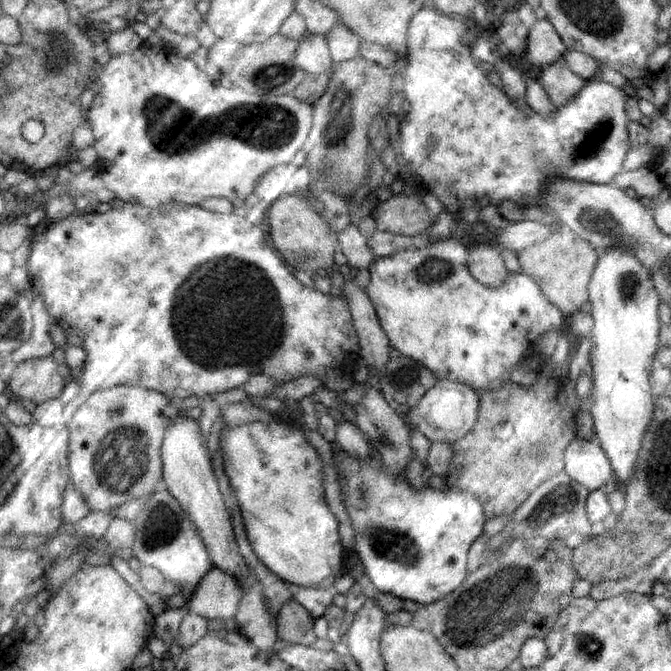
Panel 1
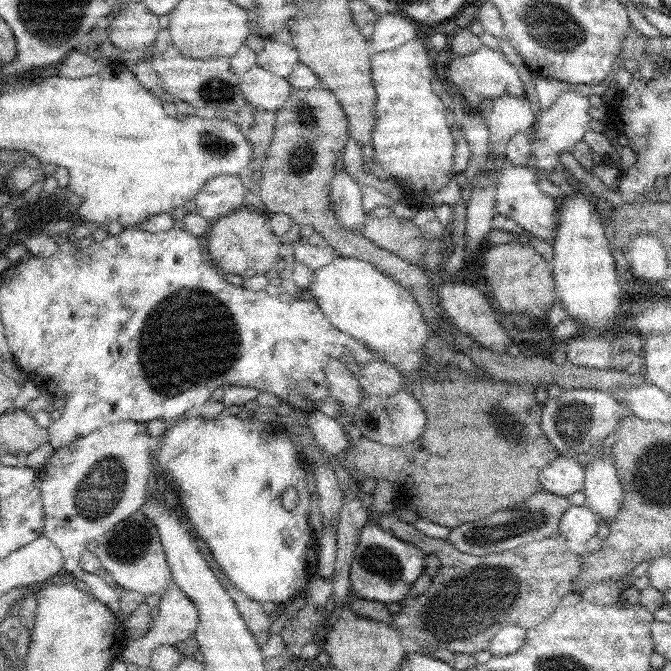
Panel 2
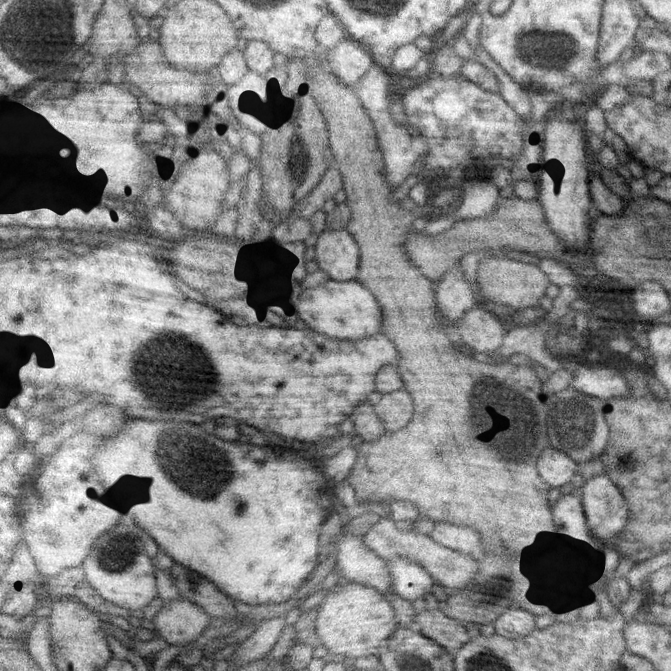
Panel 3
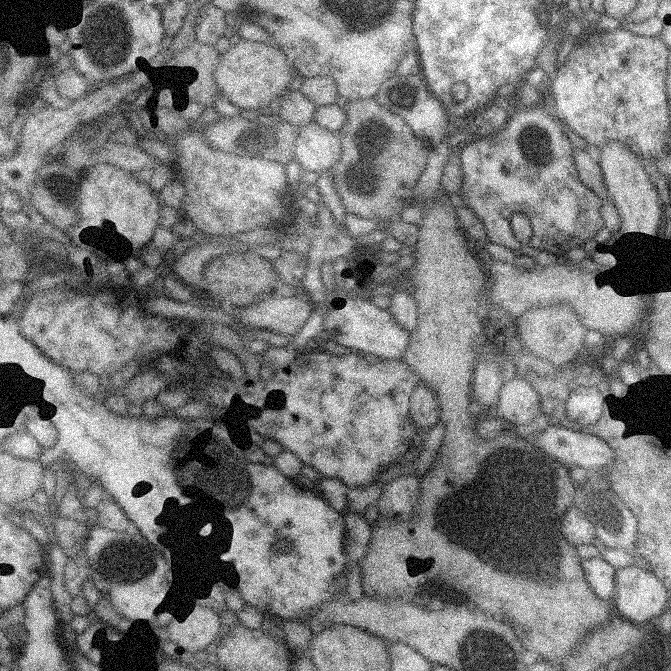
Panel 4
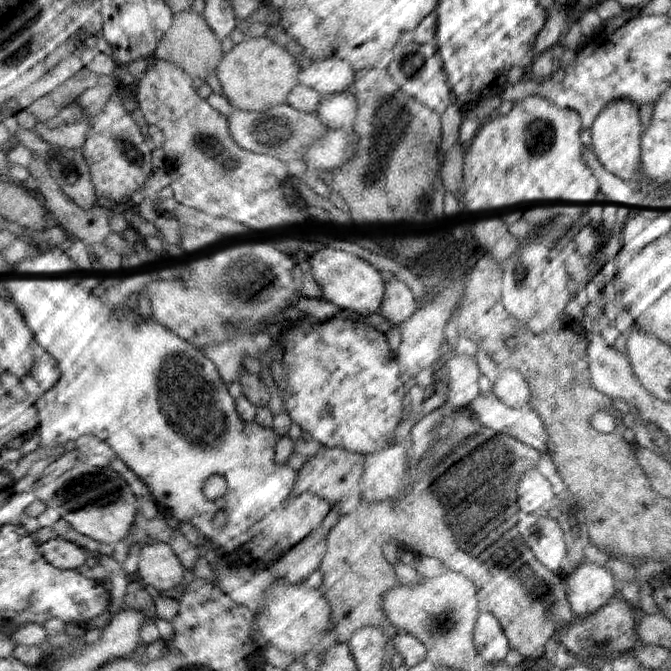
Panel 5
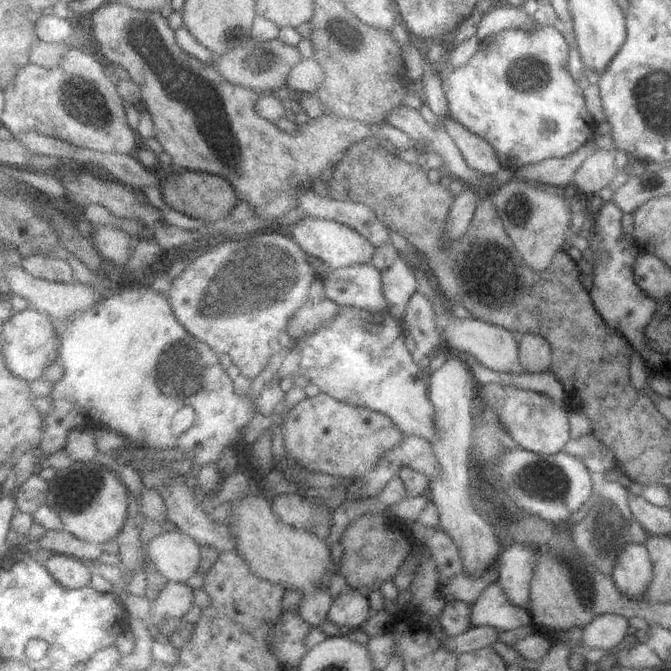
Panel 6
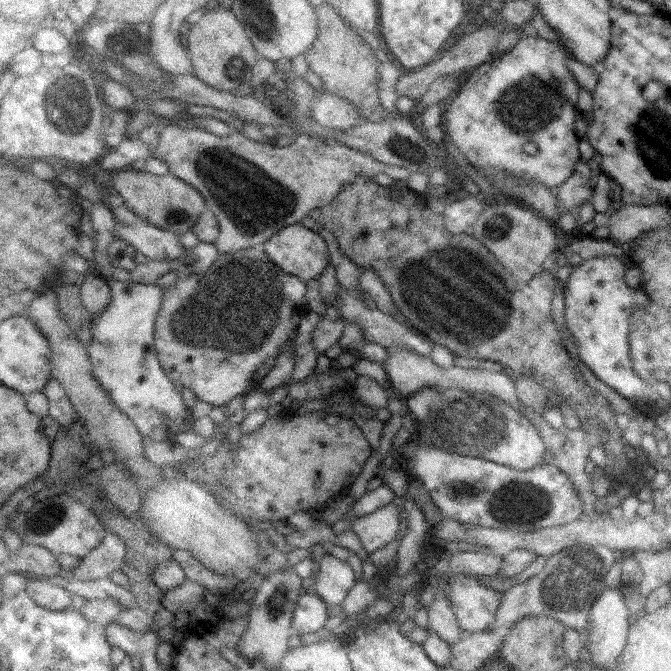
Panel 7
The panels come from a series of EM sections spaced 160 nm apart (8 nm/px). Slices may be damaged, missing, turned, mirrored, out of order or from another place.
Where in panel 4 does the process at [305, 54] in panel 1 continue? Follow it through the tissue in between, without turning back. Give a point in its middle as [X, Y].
[319, 148]

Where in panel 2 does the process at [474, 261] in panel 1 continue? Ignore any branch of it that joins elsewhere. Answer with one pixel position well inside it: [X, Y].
[470, 311]

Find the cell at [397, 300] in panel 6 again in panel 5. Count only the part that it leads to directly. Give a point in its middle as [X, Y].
[399, 306]

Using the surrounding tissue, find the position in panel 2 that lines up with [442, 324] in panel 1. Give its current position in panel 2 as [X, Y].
[402, 340]

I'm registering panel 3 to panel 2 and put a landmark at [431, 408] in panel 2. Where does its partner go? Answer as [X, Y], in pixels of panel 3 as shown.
[427, 403]

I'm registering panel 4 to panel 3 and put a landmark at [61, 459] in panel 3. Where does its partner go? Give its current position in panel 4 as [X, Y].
[97, 483]

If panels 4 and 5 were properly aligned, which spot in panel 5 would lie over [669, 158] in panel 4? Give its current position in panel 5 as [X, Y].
[657, 140]

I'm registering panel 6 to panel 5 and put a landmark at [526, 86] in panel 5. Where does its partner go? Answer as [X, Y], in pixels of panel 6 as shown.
[492, 18]

